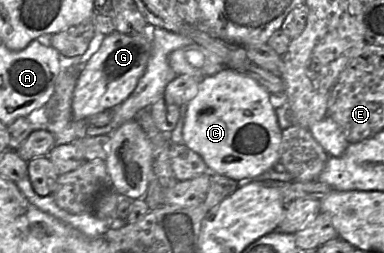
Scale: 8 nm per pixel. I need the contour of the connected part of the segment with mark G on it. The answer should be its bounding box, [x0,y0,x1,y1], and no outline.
[72,26,153,120]

